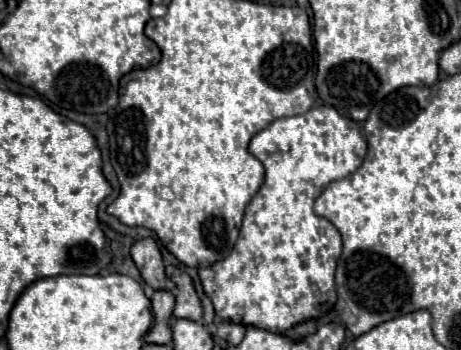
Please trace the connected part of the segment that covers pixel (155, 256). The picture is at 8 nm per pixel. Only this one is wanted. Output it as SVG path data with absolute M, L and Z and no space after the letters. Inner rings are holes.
M152 237L140 239L132 245L130 255L142 275L142 279L152 287L152 289L166 289L166 291L176 291L176 285L166 277L164 265L162 265L162 255Z

